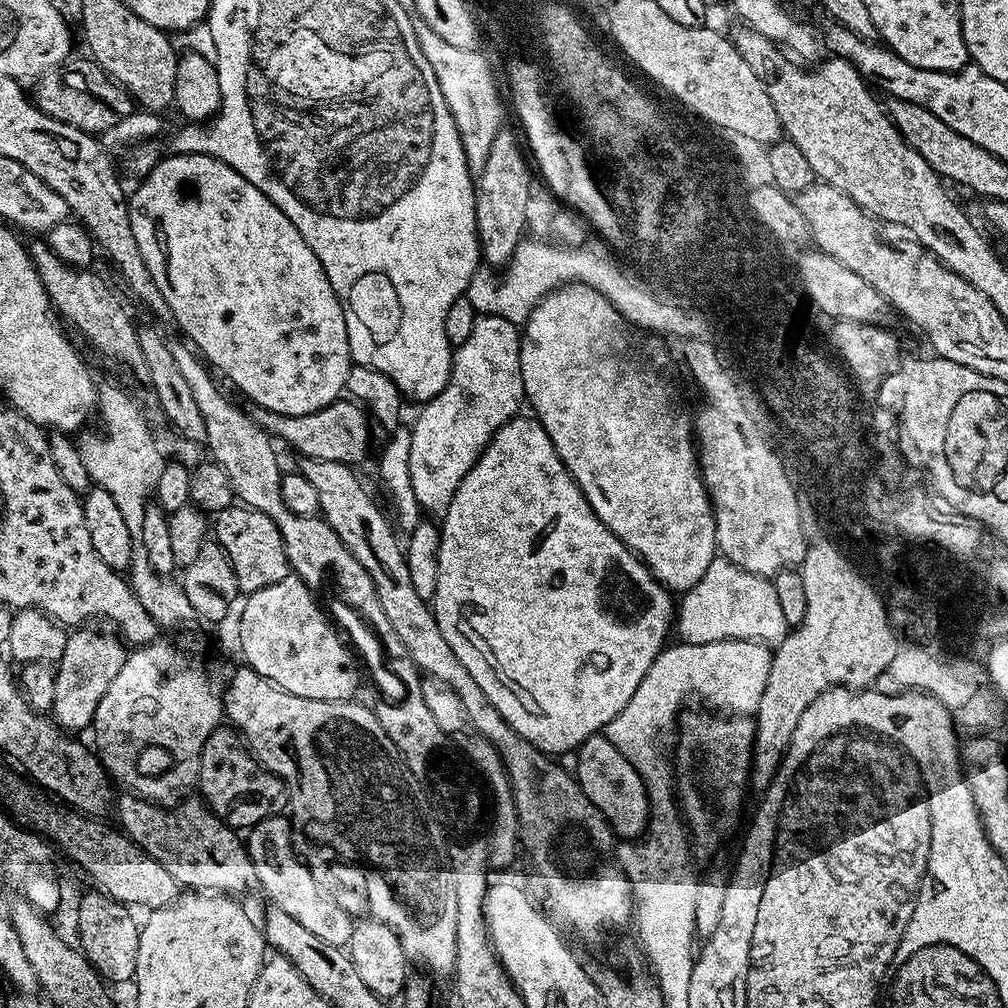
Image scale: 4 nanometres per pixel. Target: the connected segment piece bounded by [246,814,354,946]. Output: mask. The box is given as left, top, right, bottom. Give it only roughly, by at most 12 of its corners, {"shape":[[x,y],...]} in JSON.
{"shape":[[284,814],[247,829],[258,888],[322,942],[347,945],[354,920],[320,904]]}

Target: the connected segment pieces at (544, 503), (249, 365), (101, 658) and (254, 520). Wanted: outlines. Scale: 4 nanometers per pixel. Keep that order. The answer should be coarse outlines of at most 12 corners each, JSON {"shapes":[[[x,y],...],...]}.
{"shapes":[[[531,415],[442,514],[434,611],[539,752],[626,706],[674,596]],[[215,156],[128,202],[175,327],[248,402],[341,399],[318,254]],[[76,630],[54,668],[50,712],[87,729],[122,670],[115,635]],[[233,502],[214,540],[241,593],[290,574],[272,519]]]}

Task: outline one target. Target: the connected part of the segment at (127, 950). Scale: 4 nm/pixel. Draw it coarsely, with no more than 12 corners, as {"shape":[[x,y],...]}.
{"shape":[[99,890],[76,908],[78,947],[105,982],[136,975],[140,924]]}

